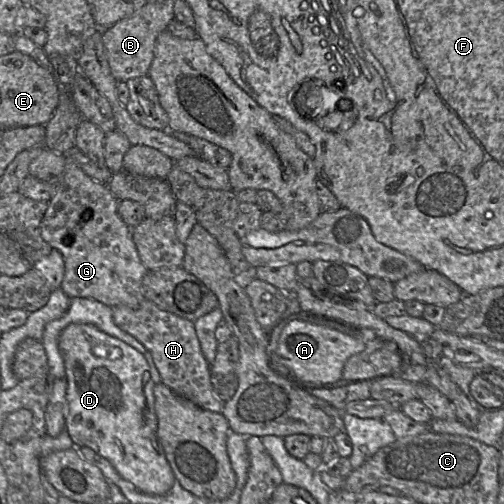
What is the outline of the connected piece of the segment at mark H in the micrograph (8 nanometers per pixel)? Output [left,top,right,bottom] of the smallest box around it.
[112,299,225,412]

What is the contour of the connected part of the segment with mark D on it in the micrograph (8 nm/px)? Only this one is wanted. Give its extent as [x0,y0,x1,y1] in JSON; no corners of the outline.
[58,323,176,493]

